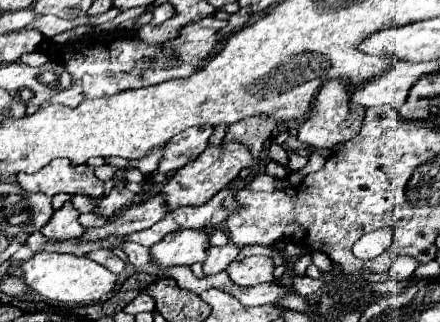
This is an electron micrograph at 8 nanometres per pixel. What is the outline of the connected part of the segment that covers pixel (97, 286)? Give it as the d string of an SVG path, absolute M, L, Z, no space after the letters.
M38 252L32 258L24 260L20 264L20 270L24 274L26 286L30 286L36 294L56 300L56 302L72 302L72 304L88 304L104 298L116 282L116 274L100 266L98 262L92 262L86 256L76 254L60 254L60 252Z

